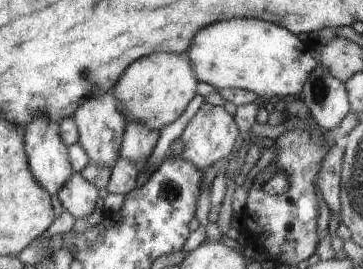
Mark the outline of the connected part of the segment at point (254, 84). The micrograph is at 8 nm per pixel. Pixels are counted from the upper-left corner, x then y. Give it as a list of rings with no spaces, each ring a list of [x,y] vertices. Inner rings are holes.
[[[234,18],[208,26],[206,30],[202,30],[202,34],[194,37],[193,45],[184,54],[193,62],[198,82],[206,82],[218,90],[233,88],[252,91],[258,94],[263,103],[281,102],[286,96],[298,96],[319,63],[318,48],[309,44],[304,46],[302,40],[294,36],[293,31],[286,30],[286,27],[256,18]]]

